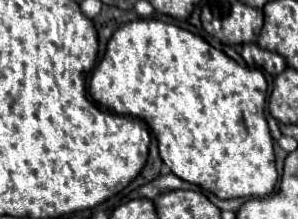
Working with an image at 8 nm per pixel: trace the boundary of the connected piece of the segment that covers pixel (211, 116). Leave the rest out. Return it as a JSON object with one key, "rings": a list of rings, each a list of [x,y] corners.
{"rings":[[[136,19],[120,25],[110,37],[104,59],[90,79],[90,97],[100,107],[146,121],[158,139],[160,157],[170,171],[220,199],[264,197],[279,182],[274,140],[265,116],[266,91],[265,76],[258,69],[240,67],[200,35],[158,19]]]}

